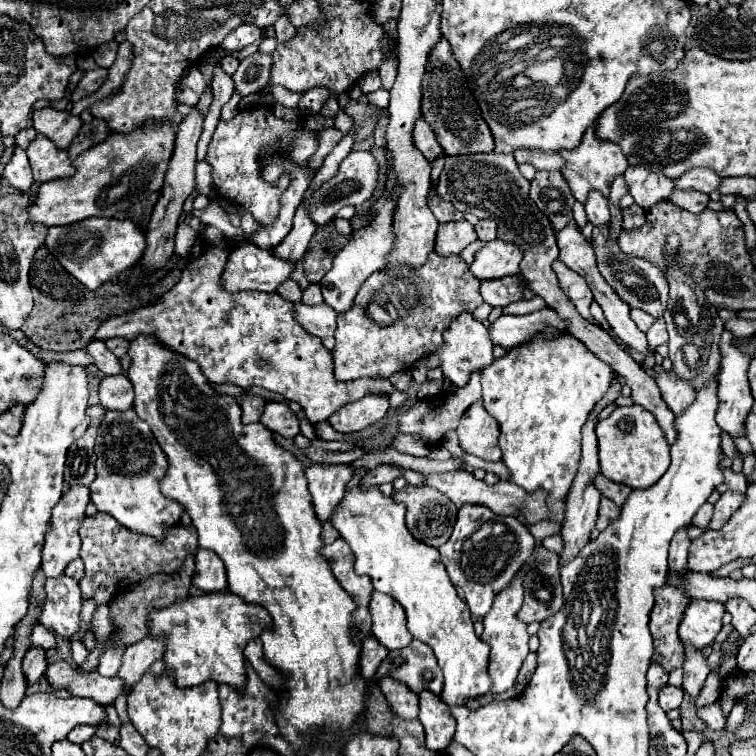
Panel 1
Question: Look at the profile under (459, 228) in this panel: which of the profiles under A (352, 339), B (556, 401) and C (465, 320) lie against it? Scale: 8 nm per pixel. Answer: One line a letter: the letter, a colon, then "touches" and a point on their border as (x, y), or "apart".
A: touches (446, 255)
B: apart
C: apart

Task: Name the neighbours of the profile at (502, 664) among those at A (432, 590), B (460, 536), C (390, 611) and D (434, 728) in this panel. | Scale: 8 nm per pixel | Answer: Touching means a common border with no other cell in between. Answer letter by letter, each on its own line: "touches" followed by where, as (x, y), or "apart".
A: touches (487, 663)
B: touches (499, 592)
C: apart
D: apart

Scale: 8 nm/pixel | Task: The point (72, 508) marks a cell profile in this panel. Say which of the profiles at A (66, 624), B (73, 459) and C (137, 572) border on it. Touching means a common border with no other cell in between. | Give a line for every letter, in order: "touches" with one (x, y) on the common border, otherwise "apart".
A: touches (55, 576)
B: touches (79, 486)
C: touches (79, 536)

